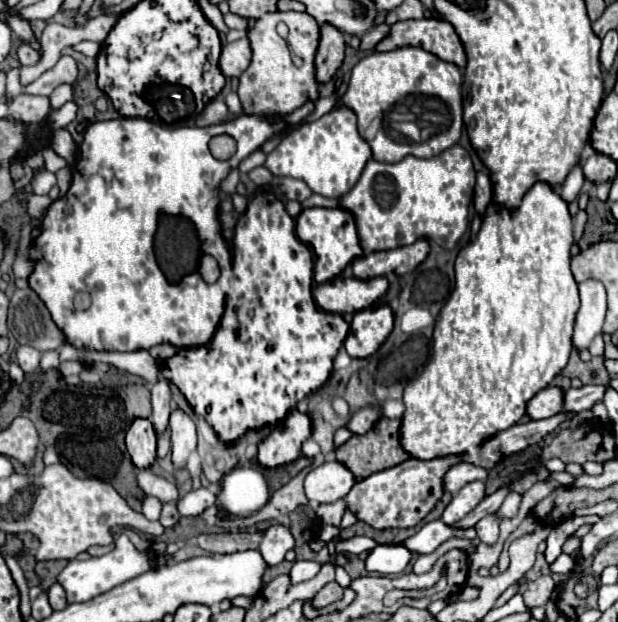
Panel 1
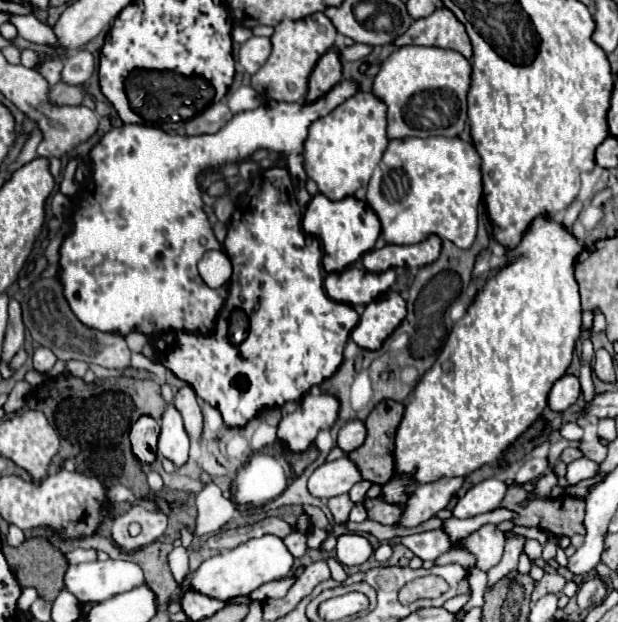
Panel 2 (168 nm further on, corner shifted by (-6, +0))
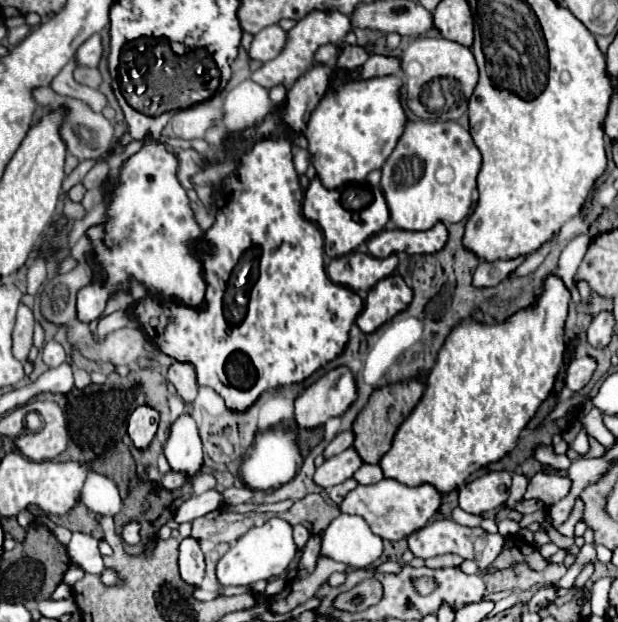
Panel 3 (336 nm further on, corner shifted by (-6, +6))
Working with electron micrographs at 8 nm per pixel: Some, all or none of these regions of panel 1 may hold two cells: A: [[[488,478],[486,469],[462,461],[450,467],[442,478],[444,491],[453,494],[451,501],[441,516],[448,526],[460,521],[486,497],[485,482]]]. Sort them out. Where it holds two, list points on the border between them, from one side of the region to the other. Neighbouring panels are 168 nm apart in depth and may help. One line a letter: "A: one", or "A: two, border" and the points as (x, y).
A: two, border (484, 482), (482, 480), (472, 480), (464, 484), (453, 494)

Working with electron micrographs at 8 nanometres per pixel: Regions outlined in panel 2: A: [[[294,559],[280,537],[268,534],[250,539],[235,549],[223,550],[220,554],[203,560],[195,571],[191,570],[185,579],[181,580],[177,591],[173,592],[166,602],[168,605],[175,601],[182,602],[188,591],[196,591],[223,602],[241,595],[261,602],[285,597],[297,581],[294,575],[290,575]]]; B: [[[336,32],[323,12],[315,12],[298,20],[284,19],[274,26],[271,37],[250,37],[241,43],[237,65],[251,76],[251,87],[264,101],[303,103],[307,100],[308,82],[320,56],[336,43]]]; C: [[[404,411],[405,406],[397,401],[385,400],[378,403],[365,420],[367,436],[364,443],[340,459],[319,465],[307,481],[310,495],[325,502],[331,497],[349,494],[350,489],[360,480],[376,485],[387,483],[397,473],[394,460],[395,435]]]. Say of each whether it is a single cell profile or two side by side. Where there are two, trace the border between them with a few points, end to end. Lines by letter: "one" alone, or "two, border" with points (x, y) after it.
A: two, border (290, 575), (261, 584), (246, 595)
B: two, border (269, 37), (271, 51), (266, 60), (251, 76)
C: two, border (346, 455), (355, 465), (362, 479)

